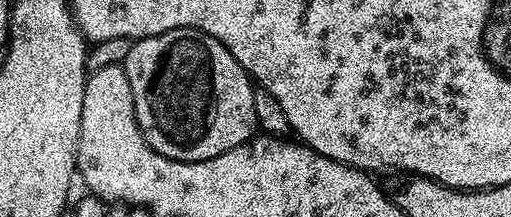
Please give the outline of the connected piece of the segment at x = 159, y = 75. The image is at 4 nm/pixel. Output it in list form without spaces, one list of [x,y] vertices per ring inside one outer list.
[[[174,29],[173,31],[165,31],[161,35],[138,38],[132,44],[129,55],[121,64],[125,75],[129,79],[129,87],[133,91],[135,118],[139,124],[143,141],[153,151],[157,151],[174,161],[204,161],[205,159],[213,159],[241,143],[250,141],[256,132],[257,126],[255,123],[255,112],[253,111],[253,95],[255,94],[256,86],[251,78],[248,77],[247,72],[241,67],[241,63],[237,63],[237,59],[233,59],[233,55],[229,55],[227,48],[217,39],[213,39],[207,33],[200,31],[200,29]]]

